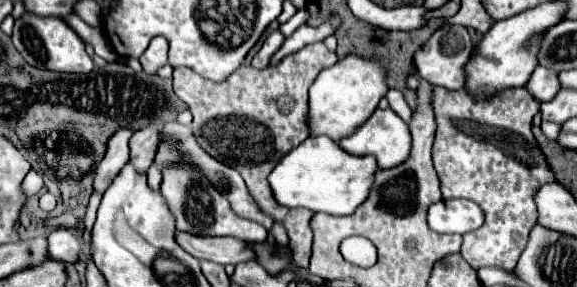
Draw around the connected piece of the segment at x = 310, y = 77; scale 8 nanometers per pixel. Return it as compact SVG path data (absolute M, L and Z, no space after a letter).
M319 41L305 45L293 55L287 55L275 67L253 69L251 65L241 65L221 83L213 83L197 75L195 71L189 71L187 67L179 67L173 71L173 91L181 101L187 103L187 107L193 113L191 131L197 143L207 153L217 157L217 161L237 169L245 179L253 199L259 203L259 207L275 221L287 227L293 261L299 267L309 267L313 243L313 231L309 223L313 211L281 207L273 199L267 175L273 171L273 167L281 161L283 155L287 155L291 149L295 149L301 141L305 141L311 135L307 125L309 115L307 91L317 79L317 75L325 67L331 67L333 63L337 63L337 55L331 53L325 47L325 43Z

